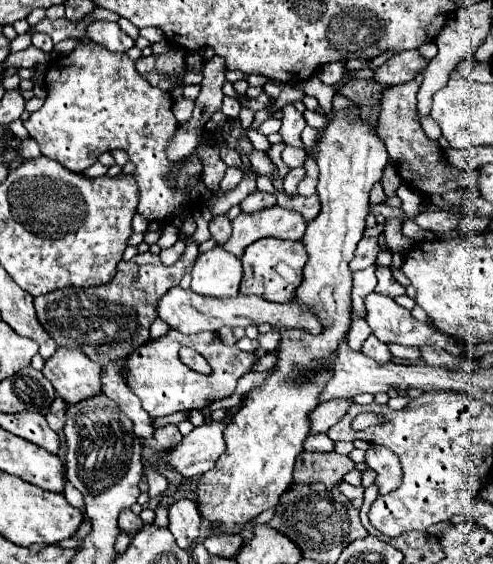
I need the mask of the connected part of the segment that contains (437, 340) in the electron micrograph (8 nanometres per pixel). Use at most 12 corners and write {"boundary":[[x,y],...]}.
{"boundary":[[364,298],[366,322],[378,340],[440,346],[462,356],[464,346],[418,322],[394,298]]}

